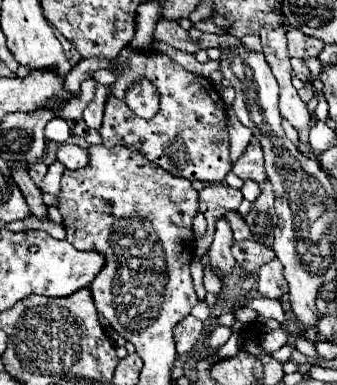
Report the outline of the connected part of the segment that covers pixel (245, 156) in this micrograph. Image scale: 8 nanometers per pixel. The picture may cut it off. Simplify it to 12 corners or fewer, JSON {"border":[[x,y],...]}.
{"border":[[250,140],[232,172],[242,180],[266,180],[258,140]]}

